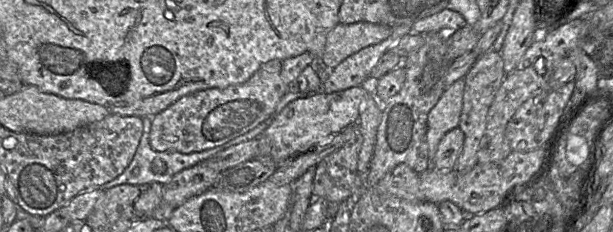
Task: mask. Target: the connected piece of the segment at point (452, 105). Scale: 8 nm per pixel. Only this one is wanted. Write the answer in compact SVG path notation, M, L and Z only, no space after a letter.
M460 78L456 82L454 82L451 86L446 88L440 99L438 100L437 104L430 110L428 117L427 117L427 131L426 131L426 141L428 145L428 157L431 161L431 166L432 166L432 159L434 158L438 144L442 137L449 132L450 130L459 127L459 121L460 121L460 116L462 112L462 107L463 107L463 92L465 88L465 79Z

